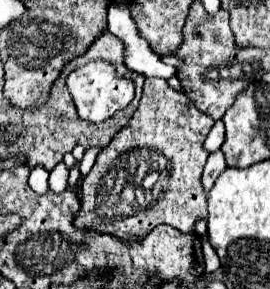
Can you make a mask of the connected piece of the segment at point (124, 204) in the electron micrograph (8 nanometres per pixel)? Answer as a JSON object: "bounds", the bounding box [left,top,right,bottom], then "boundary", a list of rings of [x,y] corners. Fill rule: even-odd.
{"bounds":[75,78,213,242],"boundary":[[[147,78],[145,84],[143,84],[143,96],[141,96],[139,108],[137,108],[135,114],[131,116],[129,124],[123,126],[123,128],[113,136],[113,140],[97,154],[97,160],[95,160],[91,172],[89,172],[89,174],[83,178],[83,182],[81,182],[81,210],[79,210],[77,218],[75,218],[75,226],[77,226],[77,228],[85,228],[85,230],[95,230],[95,232],[99,232],[99,234],[111,234],[111,236],[115,236],[115,238],[119,238],[119,240],[123,240],[123,242],[141,242],[141,240],[143,240],[155,226],[159,226],[159,224],[169,224],[169,226],[177,228],[177,230],[183,232],[183,234],[195,234],[195,222],[207,218],[207,204],[205,204],[205,190],[203,190],[203,186],[201,186],[201,174],[203,174],[203,166],[205,166],[205,162],[207,162],[207,158],[209,158],[209,152],[203,148],[203,142],[205,142],[205,138],[207,138],[211,126],[213,126],[213,120],[207,118],[203,112],[199,112],[199,110],[195,108],[195,104],[191,102],[191,98],[187,98],[183,92],[177,92],[177,90],[169,88],[167,80]]]}

